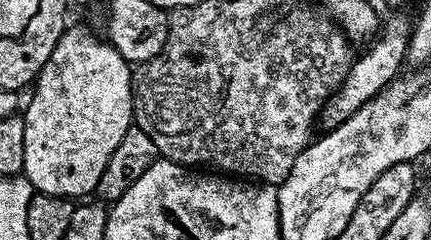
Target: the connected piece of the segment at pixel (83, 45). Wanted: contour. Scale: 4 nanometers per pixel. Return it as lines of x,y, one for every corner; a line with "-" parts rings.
71,24
63,31
63,35
59,42
56,43
55,50
49,55
48,61
44,63
43,69
39,71
36,80
33,82
32,90
34,94
30,97
30,102
25,102
24,116
24,167
22,173
30,180
32,187
39,193
47,193
48,195
56,195
57,197
69,197
71,199
82,199
85,193
93,194
100,183
100,175
104,175
104,167
108,167
108,159
112,159
112,151
116,151
116,147
120,147
120,139
124,139
124,135
134,125
134,100
132,99
132,76
131,62
125,61
120,55
120,51
116,51
110,46
110,42
101,36
90,41
89,28
82,25

